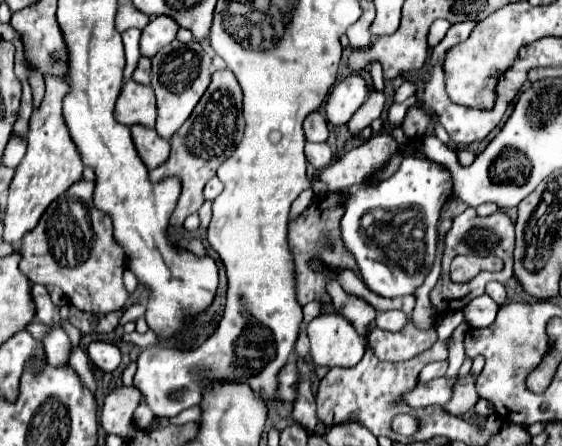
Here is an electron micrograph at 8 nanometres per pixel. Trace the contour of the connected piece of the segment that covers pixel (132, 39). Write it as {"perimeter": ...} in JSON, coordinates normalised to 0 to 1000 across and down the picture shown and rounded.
{"perimeter":[[[226,65],[215,74],[219,78],[219,101],[222,101],[222,119],[226,119],[226,150],[222,150],[222,177],[233,173],[237,150],[247,137],[247,65]]]}

